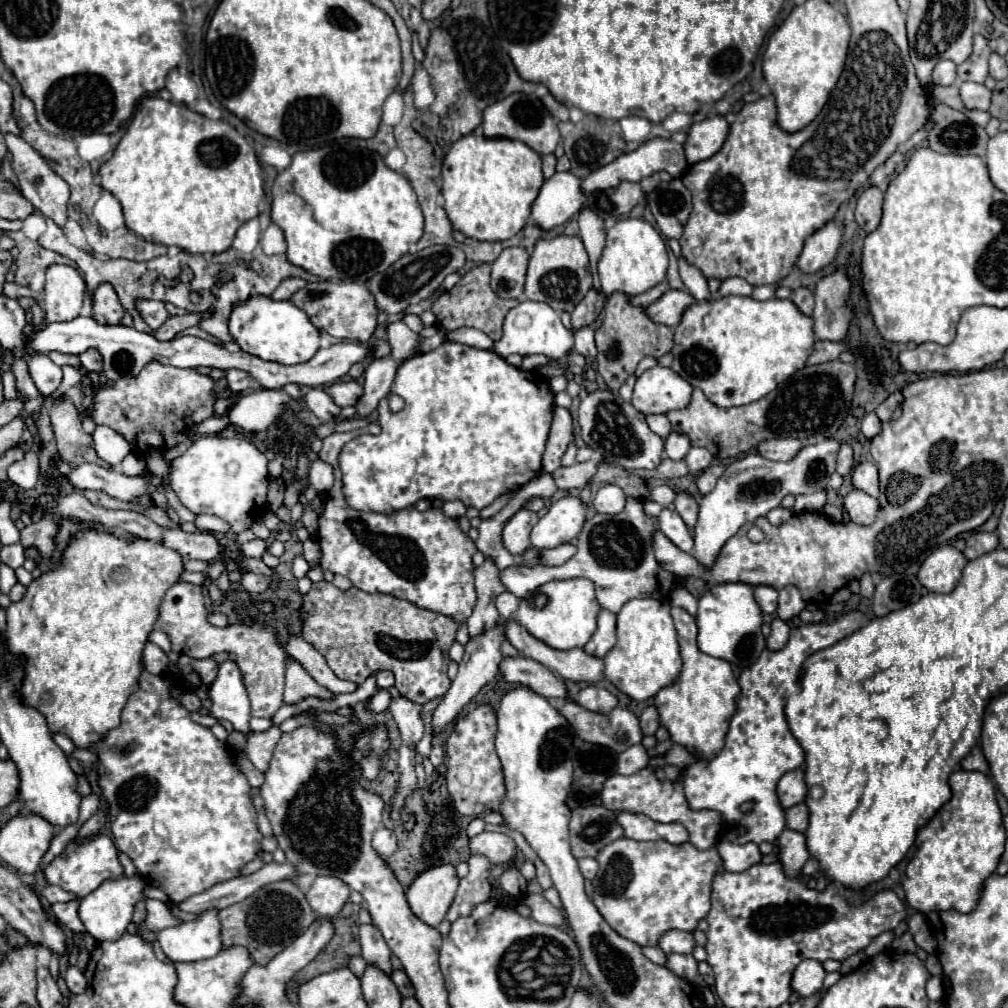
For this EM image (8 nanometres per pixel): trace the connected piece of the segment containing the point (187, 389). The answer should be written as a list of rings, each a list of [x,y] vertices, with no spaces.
[[[148,363],[138,377],[120,377],[114,385],[98,389],[94,397],[92,417],[96,425],[108,425],[120,435],[124,435],[132,445],[132,451],[144,453],[148,447],[154,447],[160,453],[166,453],[174,445],[188,439],[188,431],[194,425],[214,415],[212,405],[220,395],[232,395],[232,393],[228,389],[224,393],[214,393],[214,379],[210,379],[208,375],[200,375],[196,369],[178,369],[178,367],[166,367],[162,363]]]

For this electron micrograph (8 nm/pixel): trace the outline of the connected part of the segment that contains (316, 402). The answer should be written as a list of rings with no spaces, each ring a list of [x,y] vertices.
[[[316,387],[316,389],[310,389],[304,397],[302,397],[304,405],[320,419],[320,421],[330,421],[330,417],[336,417],[340,413],[340,407],[330,399],[330,395]]]

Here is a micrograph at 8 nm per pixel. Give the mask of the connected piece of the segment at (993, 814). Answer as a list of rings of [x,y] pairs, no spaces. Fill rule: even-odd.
[[[958,769],[950,775],[952,799],[934,815],[934,819],[918,831],[912,857],[906,865],[906,879],[902,879],[902,887],[906,893],[906,901],[912,909],[930,913],[930,911],[962,911],[970,913],[978,905],[978,895],[982,893],[982,883],[996,871],[998,861],[1004,853],[1006,829],[1002,823],[1002,813],[996,803],[996,787],[994,783],[978,771]]]

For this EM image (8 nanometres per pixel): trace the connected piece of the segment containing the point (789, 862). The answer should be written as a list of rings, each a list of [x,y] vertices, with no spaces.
[[[784,829],[778,839],[778,847],[780,847],[780,863],[786,871],[786,875],[790,875],[790,877],[798,875],[810,857],[808,849],[806,849],[806,837],[798,831]]]

